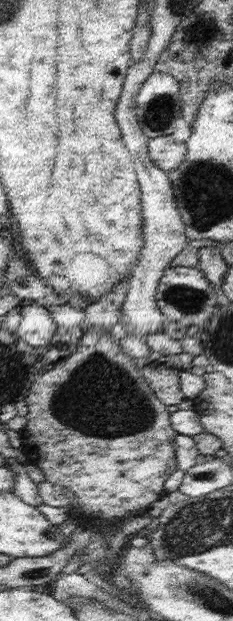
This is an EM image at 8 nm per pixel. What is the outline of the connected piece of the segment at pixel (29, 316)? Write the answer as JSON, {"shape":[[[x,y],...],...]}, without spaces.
{"shape":[[[27,302],[22,305],[19,334],[29,346],[44,346],[54,337],[56,324],[51,313],[42,305]]]}

